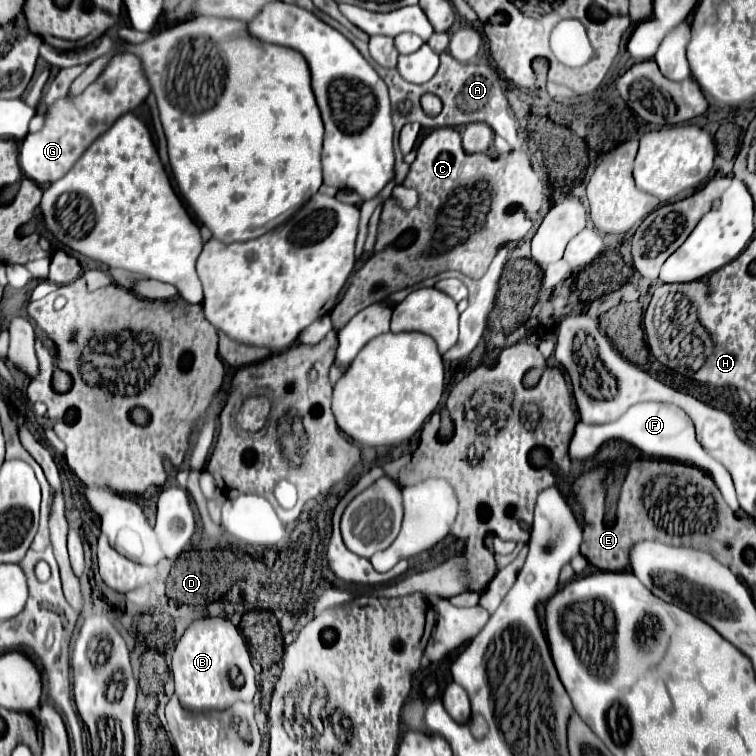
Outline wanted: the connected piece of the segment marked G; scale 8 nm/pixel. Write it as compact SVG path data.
M120 54L110 60L104 72L78 96L62 96L46 110L44 128L28 134L20 146L20 168L36 184L52 184L62 178L84 150L106 132L114 120L138 108L150 94L150 82L136 54Z

